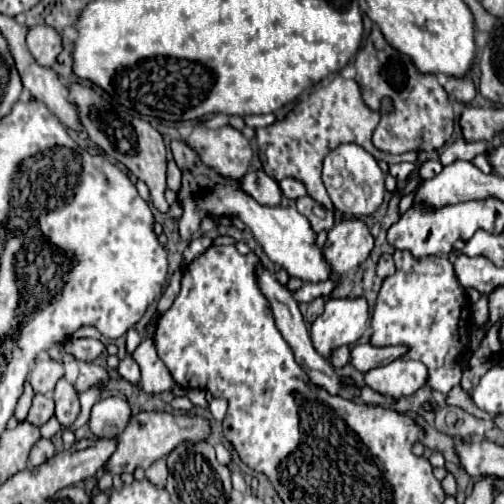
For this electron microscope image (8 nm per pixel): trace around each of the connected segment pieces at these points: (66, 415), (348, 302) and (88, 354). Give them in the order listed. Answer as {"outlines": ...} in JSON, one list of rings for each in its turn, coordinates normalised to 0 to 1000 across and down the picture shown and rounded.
{"outlines":[[[[117,752],[109,768],[109,827],[125,847],[137,847],[153,831],[153,823],[157,823],[157,780],[137,756]]],[[[720,589],[708,593],[649,593],[645,617],[617,645],[617,677],[633,704],[653,700],[673,685],[704,685],[732,649],[732,609]]],[[[137,673],[129,681],[129,696],[157,716],[185,716],[208,696],[208,681],[192,673]]]]}

